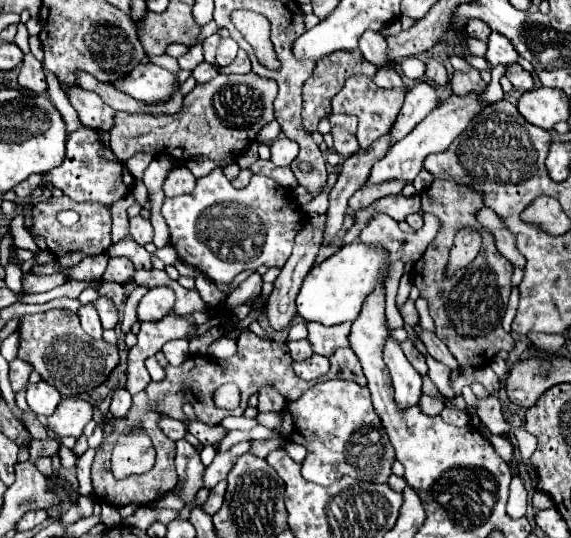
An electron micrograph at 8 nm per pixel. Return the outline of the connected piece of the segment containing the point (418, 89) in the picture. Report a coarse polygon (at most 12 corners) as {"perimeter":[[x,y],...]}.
{"perimeter":[[417,82],[405,96],[391,134],[395,144],[431,110],[437,92]]}

